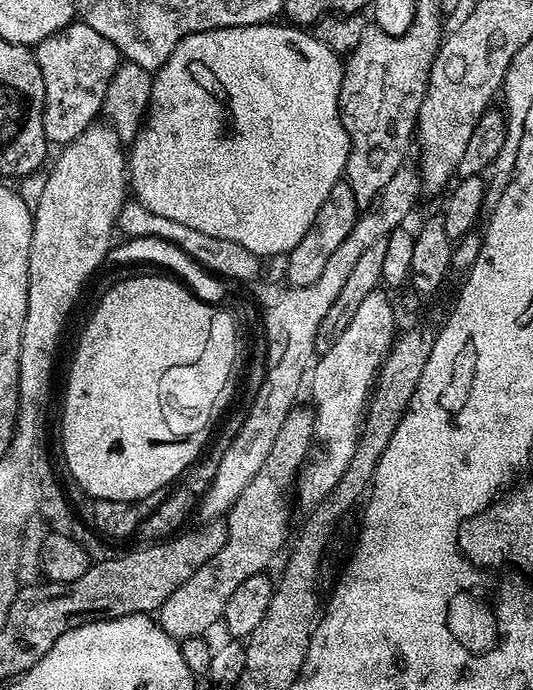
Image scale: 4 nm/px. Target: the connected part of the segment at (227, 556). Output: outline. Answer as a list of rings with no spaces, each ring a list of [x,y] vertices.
[[[308,406],[292,408],[290,414],[286,414],[286,422],[282,422],[278,439],[274,442],[274,447],[270,449],[266,462],[259,468],[258,474],[254,474],[254,478],[250,478],[250,486],[246,486],[246,490],[242,490],[238,502],[234,502],[234,506],[227,512],[228,537],[222,550],[218,550],[218,554],[214,554],[214,558],[210,558],[210,562],[203,564],[197,572],[190,574],[190,578],[186,578],[186,582],[182,582],[182,586],[178,586],[178,590],[174,590],[174,594],[170,594],[170,598],[166,598],[166,602],[158,609],[158,623],[166,634],[170,634],[178,642],[186,638],[208,634],[215,624],[221,623],[224,607],[230,594],[234,594],[234,590],[238,590],[238,586],[242,586],[242,582],[246,582],[246,578],[261,575],[265,571],[264,567],[275,558],[276,551],[284,543],[286,543],[285,545],[289,543],[288,504],[284,501],[284,495],[287,492],[289,495],[294,484],[294,477],[309,459],[315,439],[316,417],[313,409]]]

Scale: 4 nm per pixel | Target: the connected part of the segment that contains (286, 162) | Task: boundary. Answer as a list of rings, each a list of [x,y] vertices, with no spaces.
[[[269,22],[254,26],[230,26],[202,30],[198,34],[190,34],[174,46],[174,54],[166,58],[166,62],[156,69],[152,77],[152,93],[148,103],[146,123],[130,145],[127,153],[130,188],[135,199],[145,204],[154,214],[162,214],[162,218],[174,218],[174,222],[186,222],[186,226],[194,226],[194,230],[202,230],[202,234],[214,234],[214,238],[227,238],[230,242],[238,242],[238,246],[246,246],[255,256],[283,257],[310,230],[318,210],[322,210],[322,202],[326,202],[326,194],[341,183],[344,167],[350,164],[348,158],[348,135],[340,121],[340,87],[344,77],[344,65],[341,57],[334,50],[326,50],[322,42],[311,31],[300,26],[289,26],[287,23]]]

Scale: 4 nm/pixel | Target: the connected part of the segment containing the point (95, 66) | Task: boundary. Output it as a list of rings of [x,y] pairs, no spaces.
[[[83,22],[68,24],[61,32],[55,32],[35,45],[34,51],[46,86],[42,131],[49,145],[63,146],[74,142],[74,138],[101,115],[106,90],[122,63],[120,51],[110,38],[102,38],[98,30]]]

